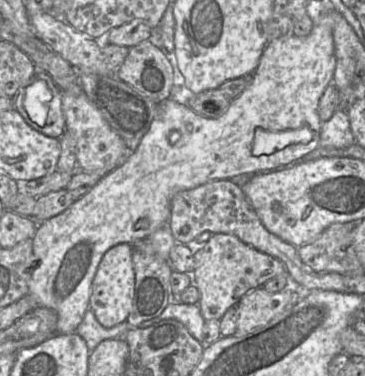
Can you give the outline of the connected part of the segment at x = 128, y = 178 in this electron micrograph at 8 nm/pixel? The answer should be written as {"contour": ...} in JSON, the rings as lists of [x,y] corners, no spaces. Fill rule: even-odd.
{"contour":[[[316,23],[308,36],[298,37],[294,34],[288,34],[277,39],[269,40],[256,70],[251,75],[250,84],[241,95],[231,101],[229,108],[221,117],[216,119],[203,117],[194,112],[188,105],[180,104],[170,98],[158,103],[158,114],[151,122],[149,130],[141,139],[137,149],[131,152],[127,160],[119,167],[103,176],[88,193],[76,200],[64,212],[44,222],[38,223],[36,233],[33,237],[33,253],[36,258],[36,266],[30,279],[29,293],[35,298],[37,306],[50,308],[57,313],[58,322],[56,333],[73,333],[82,322],[86,311],[90,308],[92,282],[104,254],[117,244],[133,244],[136,241],[149,237],[159,228],[168,225],[171,216],[171,201],[176,193],[196,188],[214,180],[231,178],[248,179],[257,173],[289,167],[294,165],[296,161],[300,160],[305,155],[317,149],[320,146],[320,136],[323,124],[319,116],[319,101],[327,86],[333,83],[335,67],[336,57],[332,28],[326,25],[326,23]]]}

